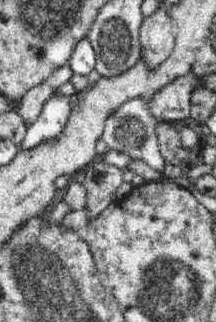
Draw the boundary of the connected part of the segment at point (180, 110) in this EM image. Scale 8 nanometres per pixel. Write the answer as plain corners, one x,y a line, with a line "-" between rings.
188,74
162,86
149,99
152,115
159,122
187,122
190,115
190,93
200,83
200,76

